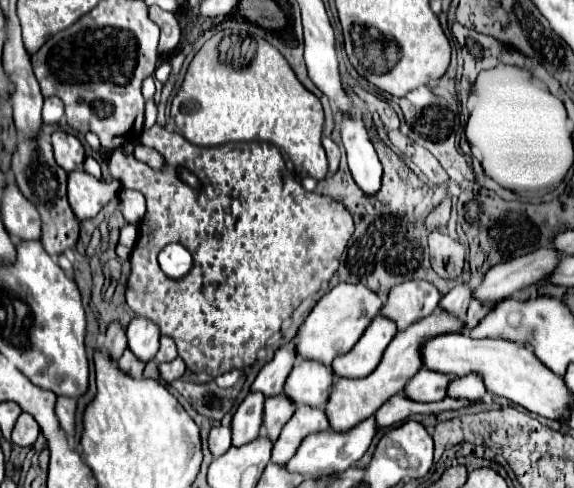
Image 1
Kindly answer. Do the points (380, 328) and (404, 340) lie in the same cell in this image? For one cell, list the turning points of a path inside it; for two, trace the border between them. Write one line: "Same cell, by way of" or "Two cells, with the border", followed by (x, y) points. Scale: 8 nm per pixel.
Two cells, with the border (334, 378), (360, 379), (373, 373), (379, 366), (385, 349), (398, 331)

